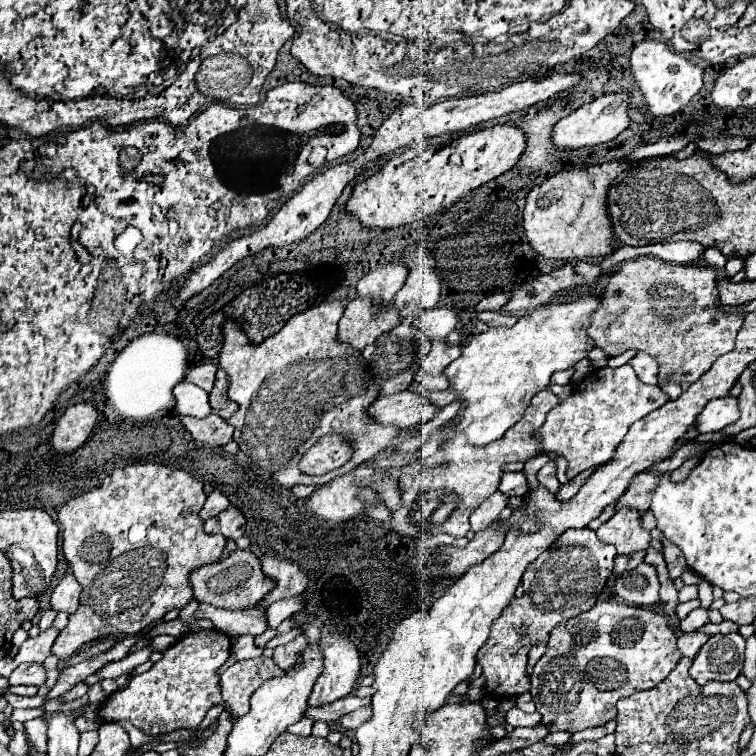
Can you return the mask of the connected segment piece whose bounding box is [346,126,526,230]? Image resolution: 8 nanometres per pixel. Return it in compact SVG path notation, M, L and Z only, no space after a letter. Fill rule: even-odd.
M516 126L484 128L474 134L458 138L458 142L474 142L474 144L442 144L436 148L428 148L426 152L428 156L424 160L420 160L420 150L414 150L414 158L410 158L408 162L412 166L404 168L414 176L412 180L404 180L402 188L392 188L392 162L396 158L392 156L380 172L354 186L352 196L346 204L346 212L354 216L360 222L360 226L374 226L384 230L412 224L418 220L418 216L444 214L478 186L508 172L518 162L526 146L524 132ZM450 154L460 154L462 164L460 166L448 164Z

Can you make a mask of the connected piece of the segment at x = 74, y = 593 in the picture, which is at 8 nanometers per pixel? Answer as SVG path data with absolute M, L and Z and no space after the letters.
M66 574L58 586L54 588L54 594L52 594L52 610L56 612L66 612L66 614L74 614L76 608L79 606L80 594L82 590L80 584L76 581L72 574Z

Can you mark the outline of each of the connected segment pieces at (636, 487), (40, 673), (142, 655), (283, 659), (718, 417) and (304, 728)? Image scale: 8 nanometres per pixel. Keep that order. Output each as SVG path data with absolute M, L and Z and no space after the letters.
M640 472L632 478L630 486L626 488L626 492L616 500L616 510L620 508L636 508L640 514L646 514L646 510L650 508L650 494L652 494L652 488L656 484L656 472Z
M20 664L18 668L14 668L14 672L8 678L8 682L12 686L16 686L16 684L42 686L44 680L46 680L46 670L44 670L42 664Z
M152 648L136 650L136 652L128 654L126 658L118 660L118 662L110 662L110 664L102 666L102 670L98 670L98 672L96 672L96 676L98 676L98 678L118 678L120 674L126 674L126 672L130 672L134 666L138 666L138 664L146 662L146 660L148 660L148 656L150 656L152 652L154 652Z
M300 634L300 636L296 636L292 642L288 642L286 646L278 646L276 650L274 650L274 662L280 666L280 668L284 668L284 670L290 670L290 668L296 668L302 660L300 660L300 654L302 654L302 650L306 648L306 636L304 634Z
M732 396L716 398L716 400L710 400L696 416L694 428L700 434L718 432L718 430L724 430L728 424L732 424L738 416L740 416L740 410L736 406L736 398Z
M302 718L300 722L288 726L288 732L290 732L290 734L298 734L298 736L308 736L312 724L314 724L314 720L310 720L310 718Z

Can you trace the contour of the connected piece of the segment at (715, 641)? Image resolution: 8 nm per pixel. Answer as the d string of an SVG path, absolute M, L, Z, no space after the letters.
M738 632L710 636L710 640L700 648L696 658L692 660L690 676L698 684L706 684L708 680L736 680L744 664L744 646L746 640Z

